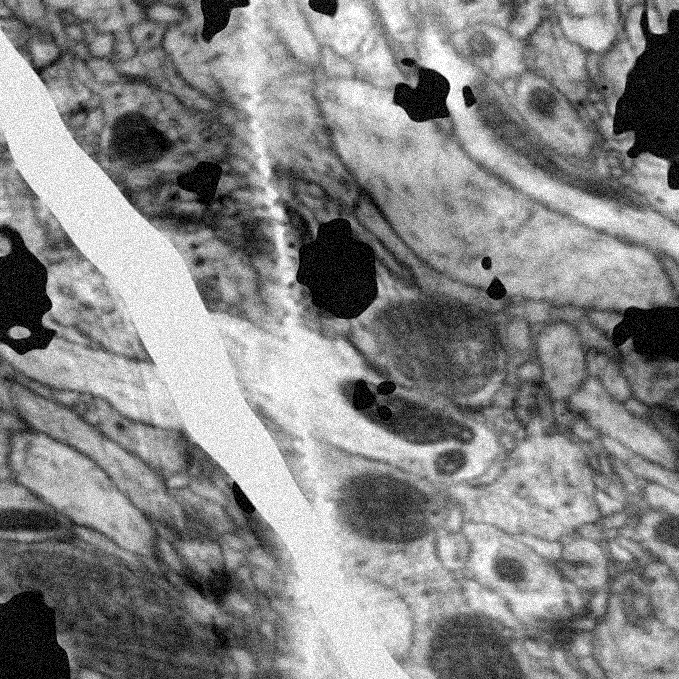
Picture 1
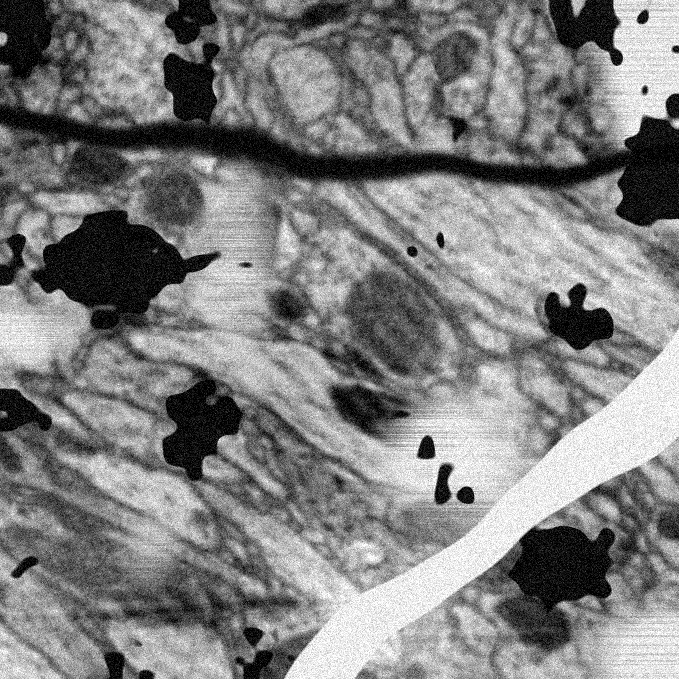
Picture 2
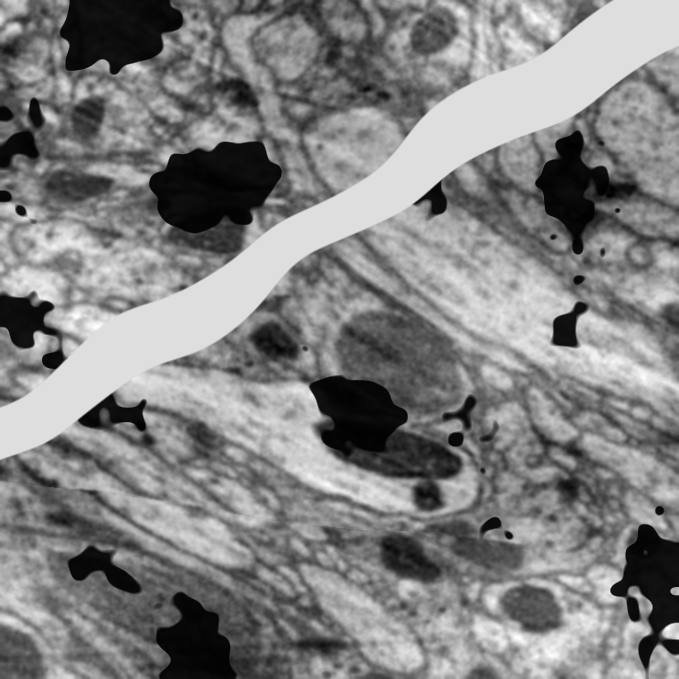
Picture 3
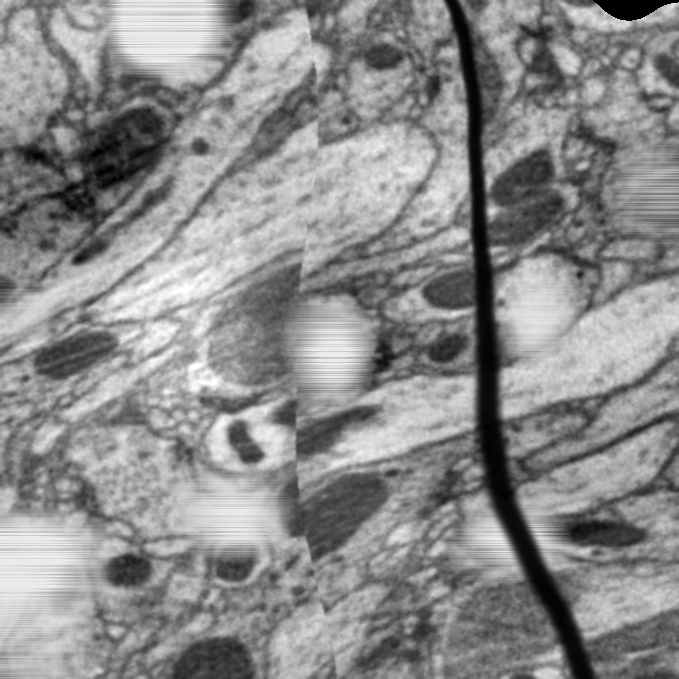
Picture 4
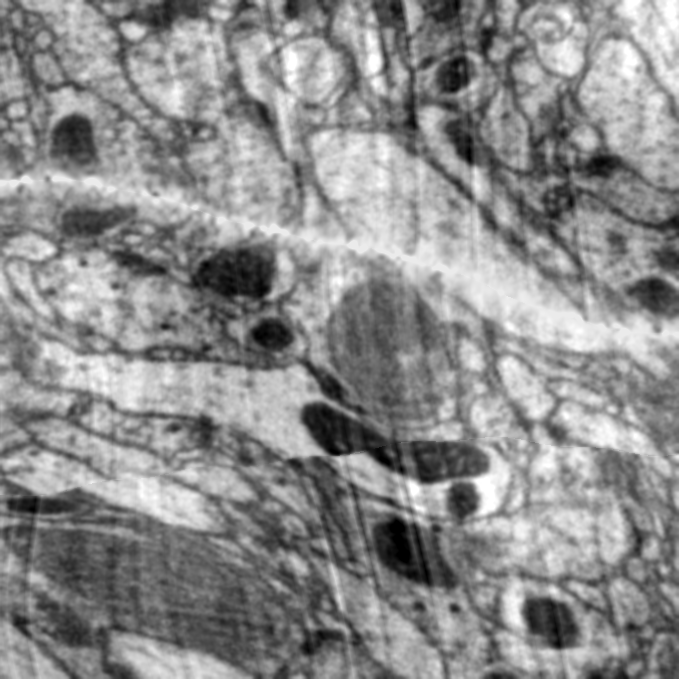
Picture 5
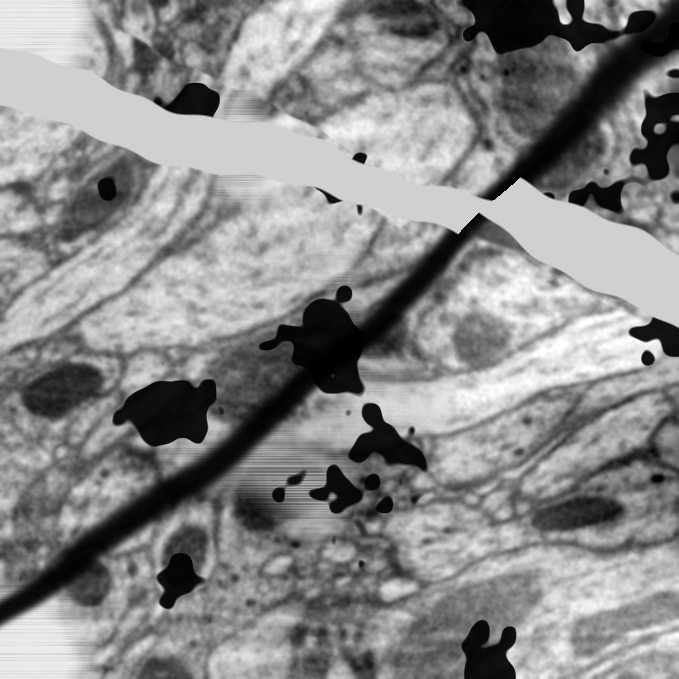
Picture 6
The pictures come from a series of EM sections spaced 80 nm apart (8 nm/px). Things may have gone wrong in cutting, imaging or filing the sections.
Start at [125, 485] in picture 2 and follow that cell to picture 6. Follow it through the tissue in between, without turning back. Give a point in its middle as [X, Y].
[612, 436]

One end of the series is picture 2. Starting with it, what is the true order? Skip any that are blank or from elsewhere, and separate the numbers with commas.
2, 3, 5, 1, 4, 6

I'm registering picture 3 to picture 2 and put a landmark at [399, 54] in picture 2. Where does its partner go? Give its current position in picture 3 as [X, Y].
[377, 1]

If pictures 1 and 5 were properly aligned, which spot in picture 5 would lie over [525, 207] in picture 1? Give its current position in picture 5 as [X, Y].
[459, 214]

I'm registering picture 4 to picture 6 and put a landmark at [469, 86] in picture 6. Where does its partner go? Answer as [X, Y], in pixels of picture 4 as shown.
[438, 116]

